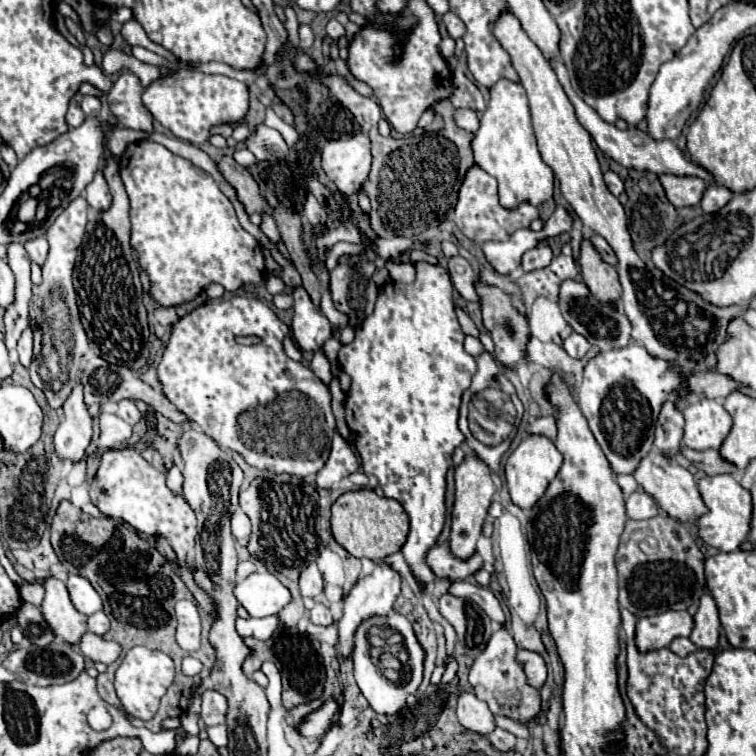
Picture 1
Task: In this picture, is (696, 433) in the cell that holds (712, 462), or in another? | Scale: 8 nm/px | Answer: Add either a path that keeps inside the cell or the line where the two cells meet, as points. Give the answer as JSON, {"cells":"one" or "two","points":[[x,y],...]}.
{"cells":"two","points":[[683,445],[689,447],[689,449],[694,449],[695,451],[706,451],[707,449],[718,450]]}

